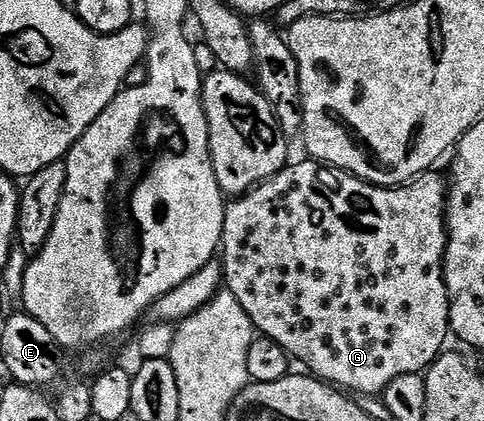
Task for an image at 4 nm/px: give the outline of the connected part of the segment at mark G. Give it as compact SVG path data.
M312 159L304 160L299 162L298 165L293 165L294 163L286 164L285 168L279 170L271 179L267 179L262 185L256 185L251 192L244 193L242 197L232 198L226 204L225 218L223 219L223 235L221 236L221 248L219 250L219 260L223 266L224 288L231 295L235 295L235 299L239 299L239 304L243 306L243 311L247 311L254 330L260 336L270 337L275 343L279 343L279 347L283 347L283 351L288 353L296 364L298 361L299 364L306 365L309 368L306 370L312 376L336 387L338 390L348 391L353 395L384 394L386 387L395 379L399 379L399 375L411 375L412 373L424 374L429 366L441 356L443 350L446 348L445 340L450 340L451 337L451 330L449 328L449 296L447 295L447 287L445 286L445 245L449 242L449 235L445 228L445 202L447 200L446 178L444 176L441 178L437 174L437 171L430 171L428 173L422 173L416 181L410 181L396 187L386 187L384 185L371 185L367 181L361 181L357 177L353 177L350 173L343 173L339 169L320 164Z

